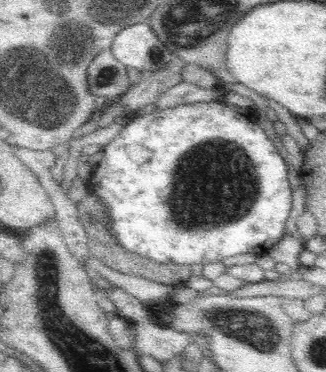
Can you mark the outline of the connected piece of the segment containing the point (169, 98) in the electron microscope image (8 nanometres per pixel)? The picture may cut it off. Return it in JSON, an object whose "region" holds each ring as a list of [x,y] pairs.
{"region":[[[181,81],[160,95],[154,104],[150,106],[150,110],[164,110],[184,103],[204,102],[208,99],[208,94],[210,93],[219,102],[224,101],[224,92],[219,88],[207,92],[196,85]]]}

